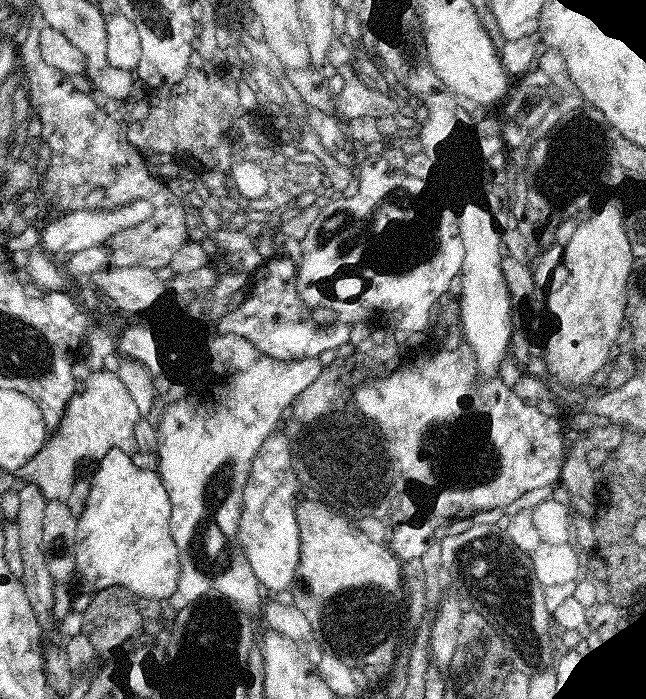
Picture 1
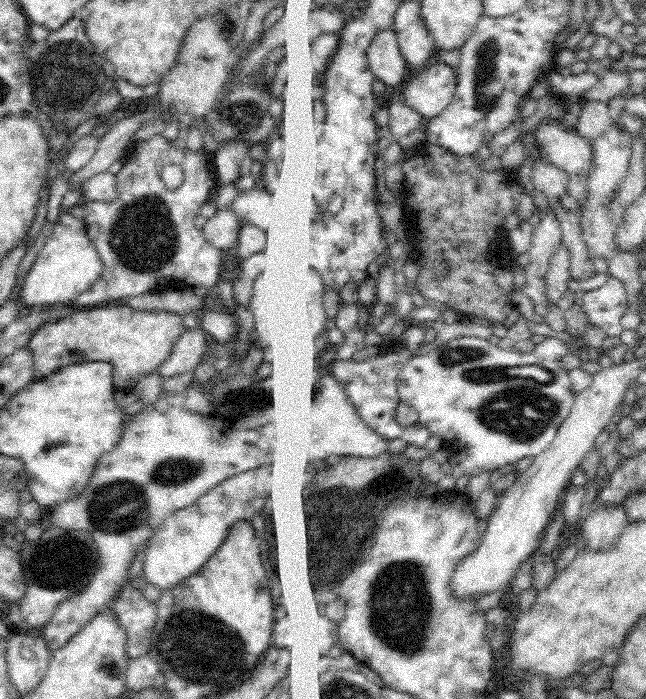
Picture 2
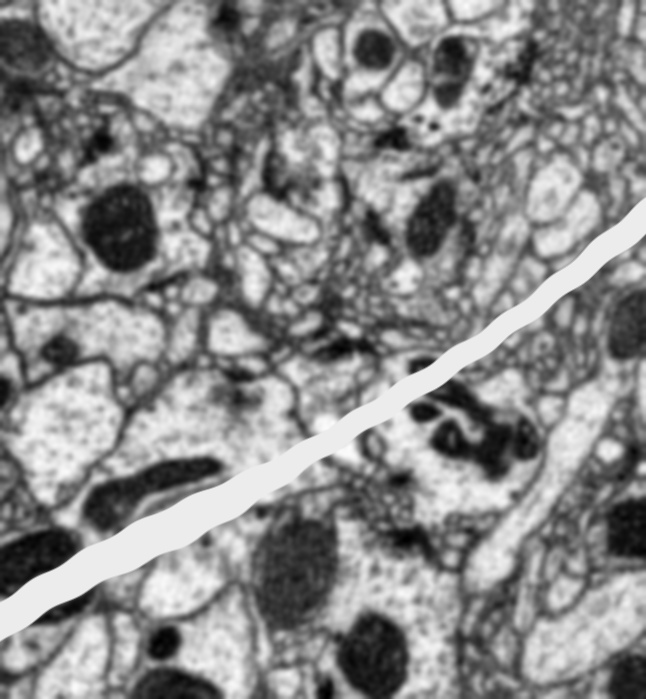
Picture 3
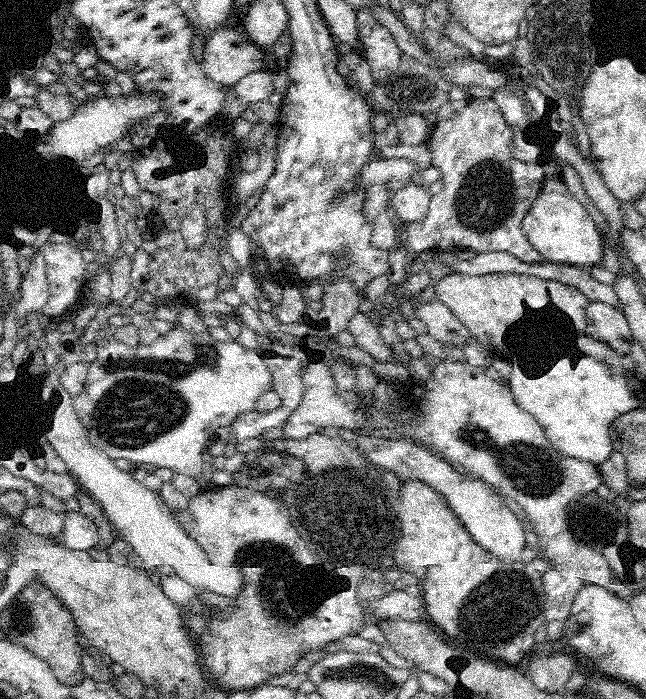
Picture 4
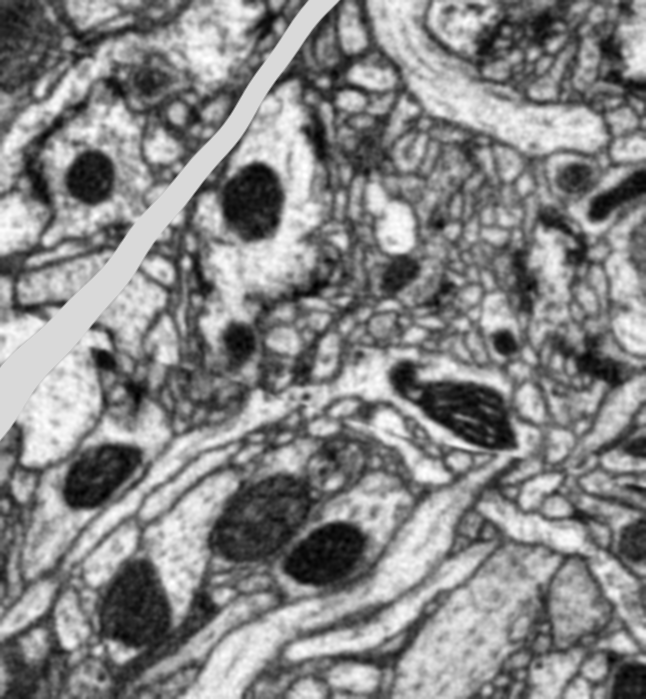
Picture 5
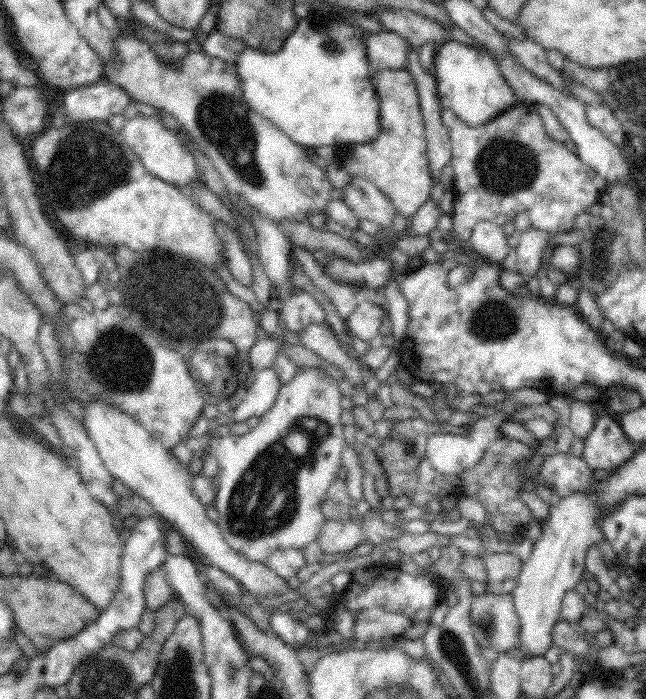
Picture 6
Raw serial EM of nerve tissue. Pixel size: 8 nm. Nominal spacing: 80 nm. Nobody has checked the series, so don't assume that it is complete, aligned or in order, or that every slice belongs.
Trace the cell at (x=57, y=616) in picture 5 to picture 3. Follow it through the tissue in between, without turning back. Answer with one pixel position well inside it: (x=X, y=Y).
(x=127, y=634)

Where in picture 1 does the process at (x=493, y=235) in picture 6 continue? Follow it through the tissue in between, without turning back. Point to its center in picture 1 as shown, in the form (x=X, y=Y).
(x=43, y=273)

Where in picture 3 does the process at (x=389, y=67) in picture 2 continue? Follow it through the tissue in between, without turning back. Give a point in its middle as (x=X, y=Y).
(x=325, y=45)

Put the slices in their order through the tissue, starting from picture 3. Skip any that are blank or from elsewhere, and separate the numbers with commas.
3, 1, 2, 4, 6, 5

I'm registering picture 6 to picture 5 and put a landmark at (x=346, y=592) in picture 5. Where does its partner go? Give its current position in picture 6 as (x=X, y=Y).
(x=87, y=375)

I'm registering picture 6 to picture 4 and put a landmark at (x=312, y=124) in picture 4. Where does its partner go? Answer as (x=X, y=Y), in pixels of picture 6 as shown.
(x=553, y=361)

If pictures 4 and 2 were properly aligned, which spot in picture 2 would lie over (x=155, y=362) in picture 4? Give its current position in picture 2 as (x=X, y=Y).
(x=499, y=371)

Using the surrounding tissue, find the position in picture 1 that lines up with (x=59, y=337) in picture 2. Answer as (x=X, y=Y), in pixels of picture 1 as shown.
(x=65, y=466)

